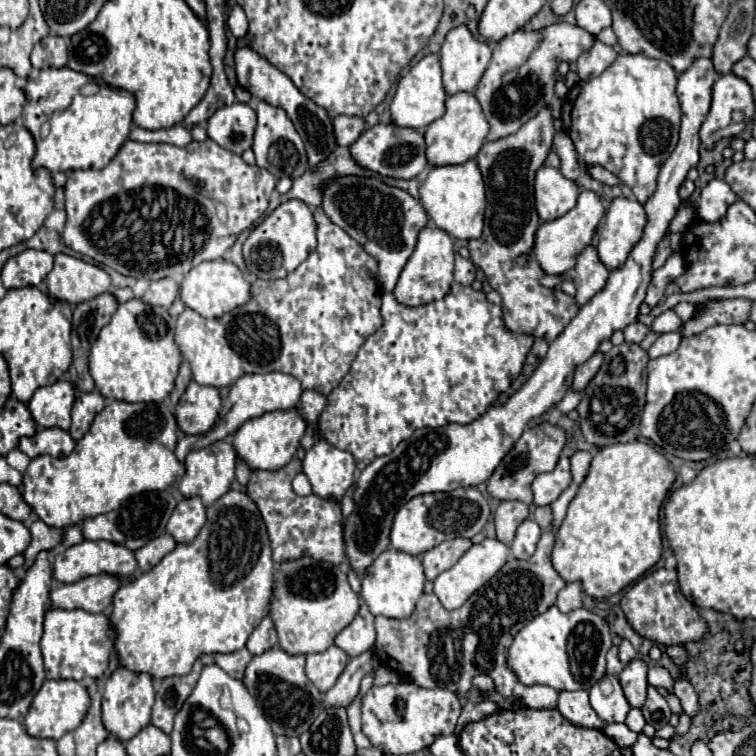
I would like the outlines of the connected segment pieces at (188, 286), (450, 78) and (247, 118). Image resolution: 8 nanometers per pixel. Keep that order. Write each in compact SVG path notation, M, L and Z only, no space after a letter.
M204 262L184 276L180 284L180 298L188 308L200 312L204 318L220 318L222 314L230 312L232 308L244 306L250 300L250 282L242 276L240 268L230 262Z
M466 24L452 28L440 50L446 92L472 92L480 82L484 68L488 68L490 58L492 48L478 40Z
M234 102L230 106L218 108L208 118L208 138L212 138L222 148L242 154L252 146L252 136L256 128L256 112L244 104Z

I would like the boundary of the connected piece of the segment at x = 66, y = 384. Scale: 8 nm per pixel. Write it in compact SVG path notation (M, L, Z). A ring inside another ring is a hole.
M58 380L52 386L38 388L28 402L28 408L43 428L68 430L71 425L72 404L76 400L76 388L70 380Z

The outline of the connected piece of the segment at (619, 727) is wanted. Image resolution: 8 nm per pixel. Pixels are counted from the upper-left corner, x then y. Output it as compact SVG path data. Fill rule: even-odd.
M612 722L612 724L604 724L604 734L608 736L608 738L612 738L620 748L626 748L626 746L634 746L634 742L636 742L636 732L632 732L626 724L616 724L616 722Z

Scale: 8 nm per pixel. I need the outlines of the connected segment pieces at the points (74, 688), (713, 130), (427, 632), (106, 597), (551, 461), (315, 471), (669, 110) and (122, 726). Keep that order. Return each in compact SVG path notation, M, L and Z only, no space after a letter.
M46 680L42 684L42 688L38 690L38 694L34 696L32 708L28 710L24 724L26 724L28 734L32 734L36 738L58 740L64 732L72 732L74 728L80 726L88 708L90 708L90 696L88 696L88 690L80 682L76 682L76 680Z
M724 74L716 80L712 92L712 106L700 126L700 142L708 150L722 138L738 136L754 116L752 90L744 80Z
M548 530L542 534L536 552L528 560L506 562L500 572L486 586L476 590L458 610L446 610L436 594L422 594L408 618L392 620L378 616L376 658L422 688L446 688L460 698L468 698L472 692L472 678L486 674L496 680L496 692L508 700L516 696L528 708L556 708L558 692L554 688L544 684L526 686L506 666L512 638L504 638L504 634L514 636L524 624L546 612L556 602L556 594L566 586L550 562L552 546L554 530Z
M96 574L96 576L88 576L82 578L74 584L60 584L60 588L50 590L50 598L52 598L52 608L82 608L88 612L108 612L112 608L112 596L116 594L116 590L120 588L122 580L118 576L112 574Z
M548 422L524 430L520 440L514 444L512 452L508 452L508 456L500 462L500 466L490 476L488 494L496 500L520 500L520 502L530 504L532 502L532 490L530 490L532 480L538 474L554 470L554 466L560 458L560 452L564 448L564 442L566 442L564 430L558 426L552 426Z
M320 438L302 462L314 494L328 500L342 500L344 492L354 482L356 462L350 452L340 450Z
M620 54L600 76L570 88L562 106L562 122L584 164L600 164L630 186L638 198L648 198L656 190L662 164L678 142L676 72L664 60Z
M118 666L110 678L106 680L104 696L102 696L102 720L110 734L114 734L118 740L126 742L140 728L146 728L150 724L150 714L154 706L154 680L146 672L132 672L124 666Z

